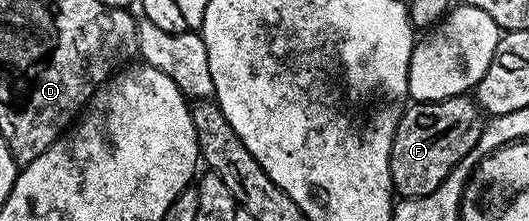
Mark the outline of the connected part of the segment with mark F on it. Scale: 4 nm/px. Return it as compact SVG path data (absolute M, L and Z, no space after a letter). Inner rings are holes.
M468 94L409 105L405 112L399 113L396 122L390 150L390 174L393 189L401 197L415 198L438 190L440 183L455 170L458 162L474 150L478 138L482 138L484 133L486 116Z

